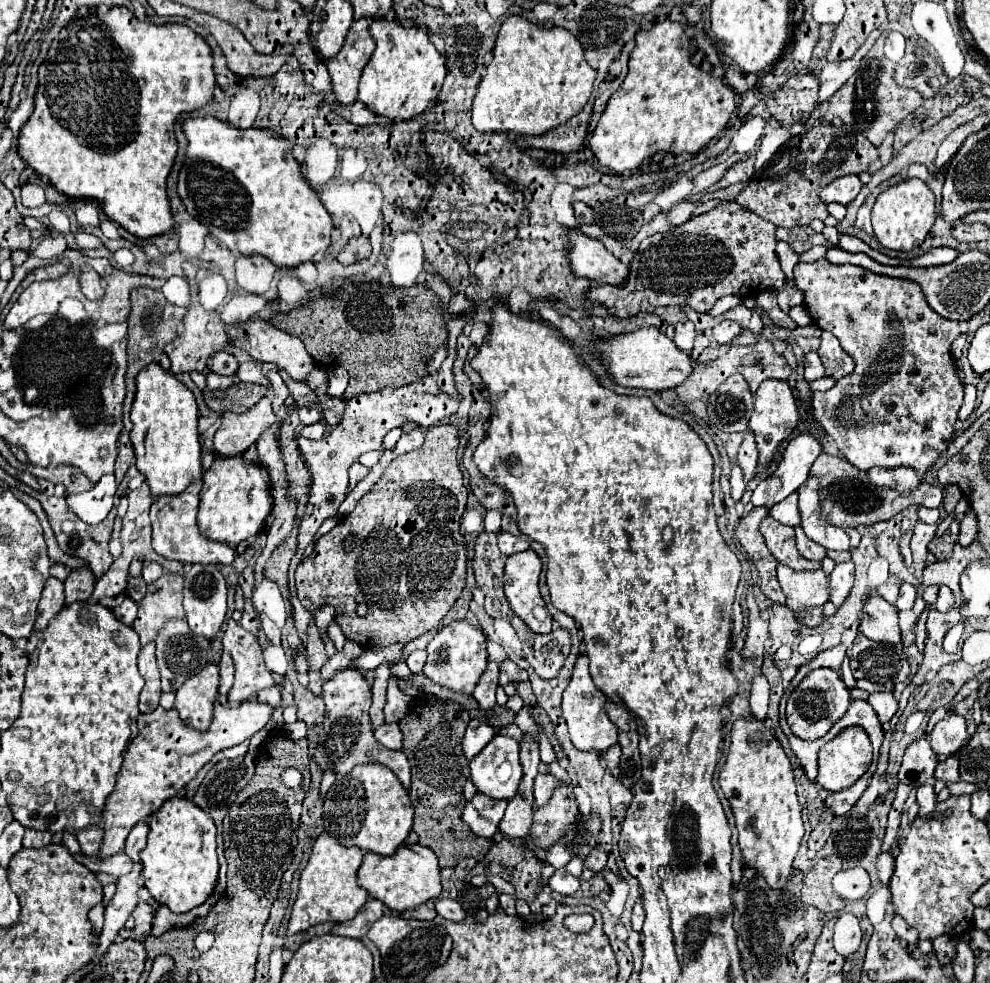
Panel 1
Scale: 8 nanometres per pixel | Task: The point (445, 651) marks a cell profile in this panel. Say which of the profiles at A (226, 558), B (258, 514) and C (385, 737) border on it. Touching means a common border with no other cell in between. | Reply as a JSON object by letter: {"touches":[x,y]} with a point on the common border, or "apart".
{"A":"apart","B":"apart","C":"apart"}

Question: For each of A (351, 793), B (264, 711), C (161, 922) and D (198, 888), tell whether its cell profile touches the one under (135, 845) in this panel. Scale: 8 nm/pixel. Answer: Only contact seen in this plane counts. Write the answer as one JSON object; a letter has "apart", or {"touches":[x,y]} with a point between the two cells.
{"A":"apart","B":{"touches":[131,831]},"C":"apart","D":{"touches":[146,841]}}

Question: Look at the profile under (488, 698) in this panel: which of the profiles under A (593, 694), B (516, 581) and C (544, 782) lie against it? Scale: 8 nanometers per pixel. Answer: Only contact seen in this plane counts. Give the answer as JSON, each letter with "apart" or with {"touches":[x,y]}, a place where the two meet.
{"A":"apart","B":"apart","C":"apart"}

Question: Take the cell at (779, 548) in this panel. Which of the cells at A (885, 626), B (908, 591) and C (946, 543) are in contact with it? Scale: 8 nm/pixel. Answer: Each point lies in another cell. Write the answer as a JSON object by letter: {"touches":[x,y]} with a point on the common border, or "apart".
{"A":"apart","B":"apart","C":"apart"}

